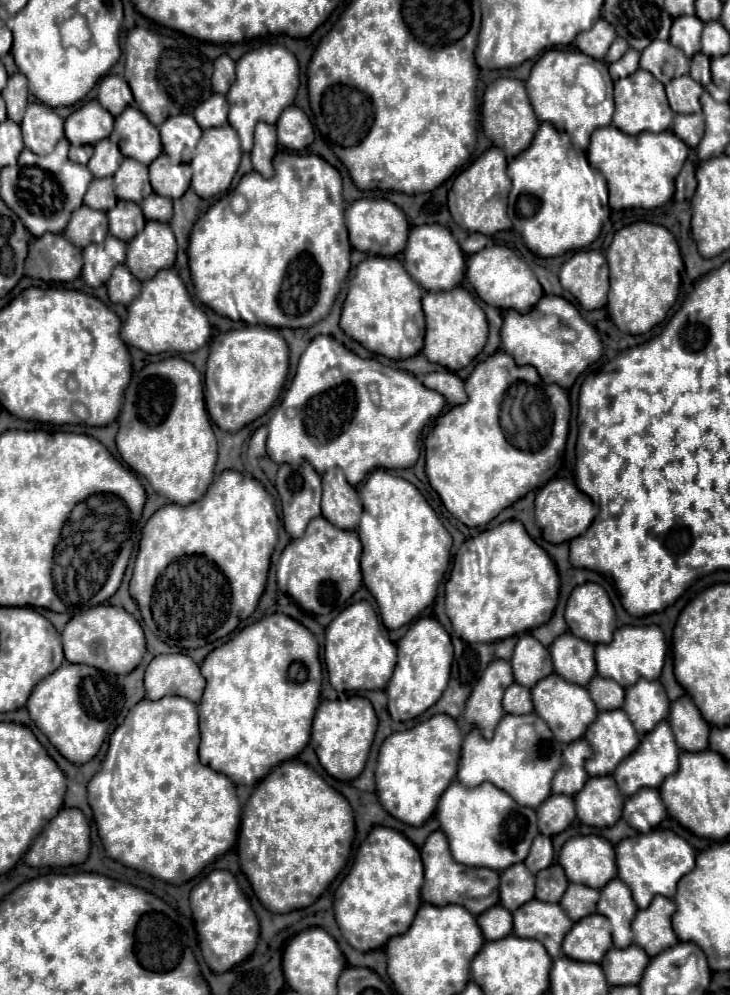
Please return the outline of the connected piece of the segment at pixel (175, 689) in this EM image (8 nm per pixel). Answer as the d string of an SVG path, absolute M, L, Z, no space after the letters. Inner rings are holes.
M157 655L145 671L147 699L181 695L193 703L201 701L205 679L189 655Z

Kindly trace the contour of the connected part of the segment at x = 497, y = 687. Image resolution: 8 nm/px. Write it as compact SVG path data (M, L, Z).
M497 659L485 673L481 675L481 681L475 685L467 707L465 707L465 719L473 723L473 727L481 729L485 737L493 737L493 731L501 717L505 715L501 699L505 689L513 683L513 671L509 661Z

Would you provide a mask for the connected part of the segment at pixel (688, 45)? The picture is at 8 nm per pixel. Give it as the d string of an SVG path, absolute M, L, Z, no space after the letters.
M695 15L693 17L677 17L673 21L669 41L673 45L677 45L687 57L693 57L701 49L699 47L701 29L703 29L703 21L699 17L695 17Z

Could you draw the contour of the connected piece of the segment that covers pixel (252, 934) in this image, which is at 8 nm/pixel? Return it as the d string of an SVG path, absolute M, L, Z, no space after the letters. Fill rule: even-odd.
M211 871L199 885L193 887L189 901L203 959L215 973L229 971L233 965L239 965L255 951L259 939L259 921L247 897L243 895L235 877L229 871Z

